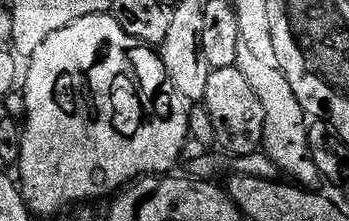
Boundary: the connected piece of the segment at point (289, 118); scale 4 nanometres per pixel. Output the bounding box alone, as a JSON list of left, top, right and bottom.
[232,47,321,188]

